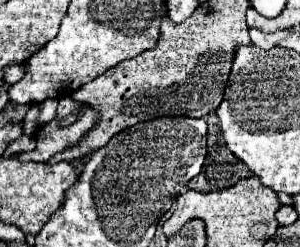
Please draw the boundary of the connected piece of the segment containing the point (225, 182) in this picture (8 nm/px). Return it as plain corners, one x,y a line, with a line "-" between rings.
211,114
211,116
205,116
205,120
209,124
205,166
201,174
187,184
187,188
195,192
215,192
237,184
241,178
251,176
251,170
225,148
221,130
217,126
217,116

